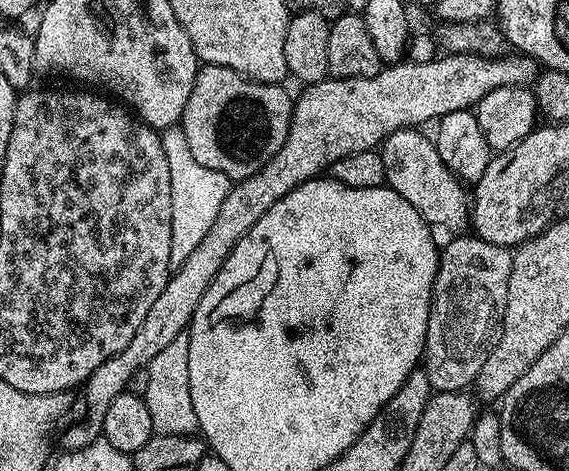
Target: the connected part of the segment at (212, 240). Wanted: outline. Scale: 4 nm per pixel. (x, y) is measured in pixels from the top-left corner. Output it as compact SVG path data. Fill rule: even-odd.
M444 53L440 57L428 59L425 63L401 61L384 65L374 77L329 77L320 83L307 84L301 90L304 92L295 96L290 129L282 149L258 173L239 180L233 186L222 203L217 220L210 227L210 233L206 233L198 249L194 249L194 253L190 253L190 257L169 274L166 289L162 289L154 305L150 305L142 325L138 325L138 333L130 337L130 345L114 353L110 361L102 361L88 382L83 384L84 416L77 423L69 422L63 428L64 436L62 431L58 439L65 452L82 449L103 436L106 408L110 401L128 390L128 382L134 373L145 370L150 361L154 361L154 357L158 357L158 353L178 337L178 333L187 331L194 309L198 309L198 301L202 301L226 257L268 212L270 205L286 197L286 193L298 185L323 176L334 161L342 161L342 157L350 157L350 153L377 150L390 133L416 129L424 125L420 123L439 121L446 113L475 108L486 93L503 87L523 87L531 84L538 75L538 64L531 55L505 53L499 58L484 58L477 54Z

